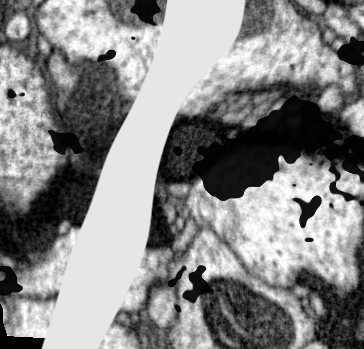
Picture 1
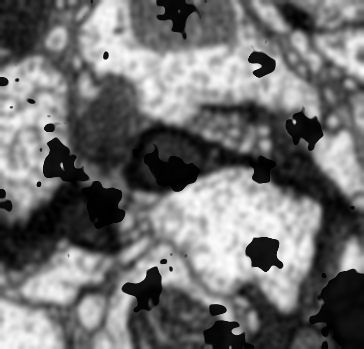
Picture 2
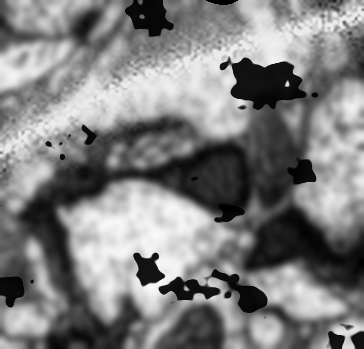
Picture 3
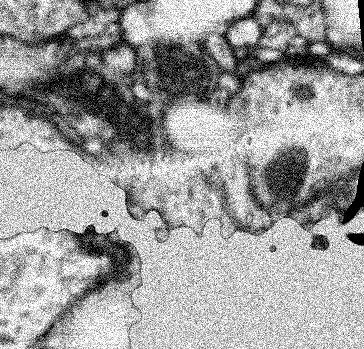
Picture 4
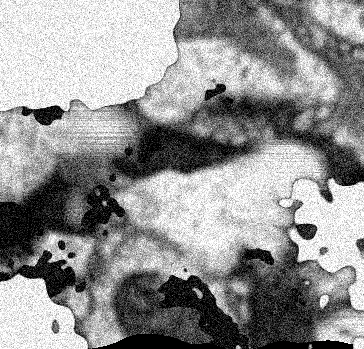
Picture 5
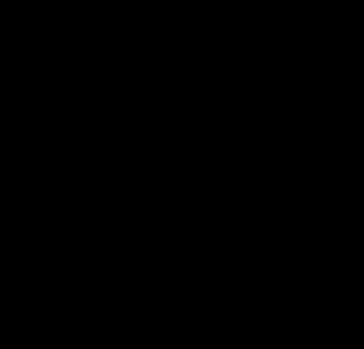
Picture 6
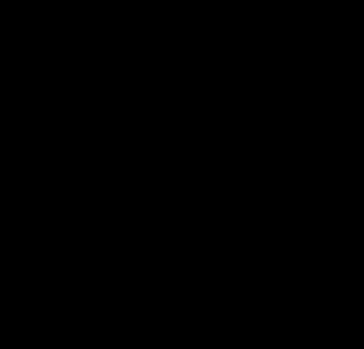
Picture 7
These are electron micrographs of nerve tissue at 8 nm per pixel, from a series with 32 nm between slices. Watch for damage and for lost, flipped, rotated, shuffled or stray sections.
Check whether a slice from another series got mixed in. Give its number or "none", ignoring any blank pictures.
4

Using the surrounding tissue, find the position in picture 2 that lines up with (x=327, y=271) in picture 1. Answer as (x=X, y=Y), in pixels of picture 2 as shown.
(x=270, y=292)

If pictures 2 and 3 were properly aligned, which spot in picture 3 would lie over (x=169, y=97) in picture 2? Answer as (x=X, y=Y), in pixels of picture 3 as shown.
(x=220, y=107)

